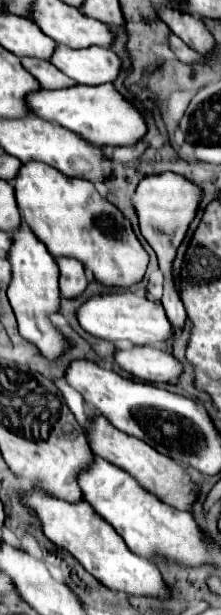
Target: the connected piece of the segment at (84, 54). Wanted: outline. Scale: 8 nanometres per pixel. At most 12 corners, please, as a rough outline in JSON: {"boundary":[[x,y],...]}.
{"boundary":[[55,46],[51,64],[77,84],[105,84],[121,60],[109,48]]}

